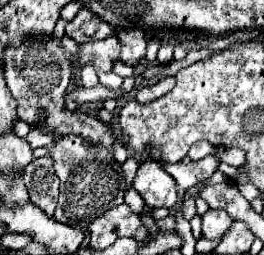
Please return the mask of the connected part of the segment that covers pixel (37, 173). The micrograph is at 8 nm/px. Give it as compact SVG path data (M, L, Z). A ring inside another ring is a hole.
M44 156L32 160L24 168L24 182L30 194L30 202L40 210L44 210L46 216L52 216L58 200L58 186L60 186L60 180L52 166L52 158Z

